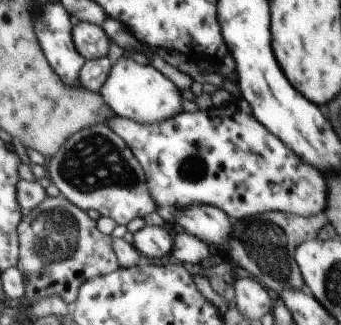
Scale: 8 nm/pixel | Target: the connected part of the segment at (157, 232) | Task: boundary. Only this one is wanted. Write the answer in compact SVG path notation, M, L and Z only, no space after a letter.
M146 225L134 234L133 247L143 258L159 259L174 248L173 239L162 226Z

